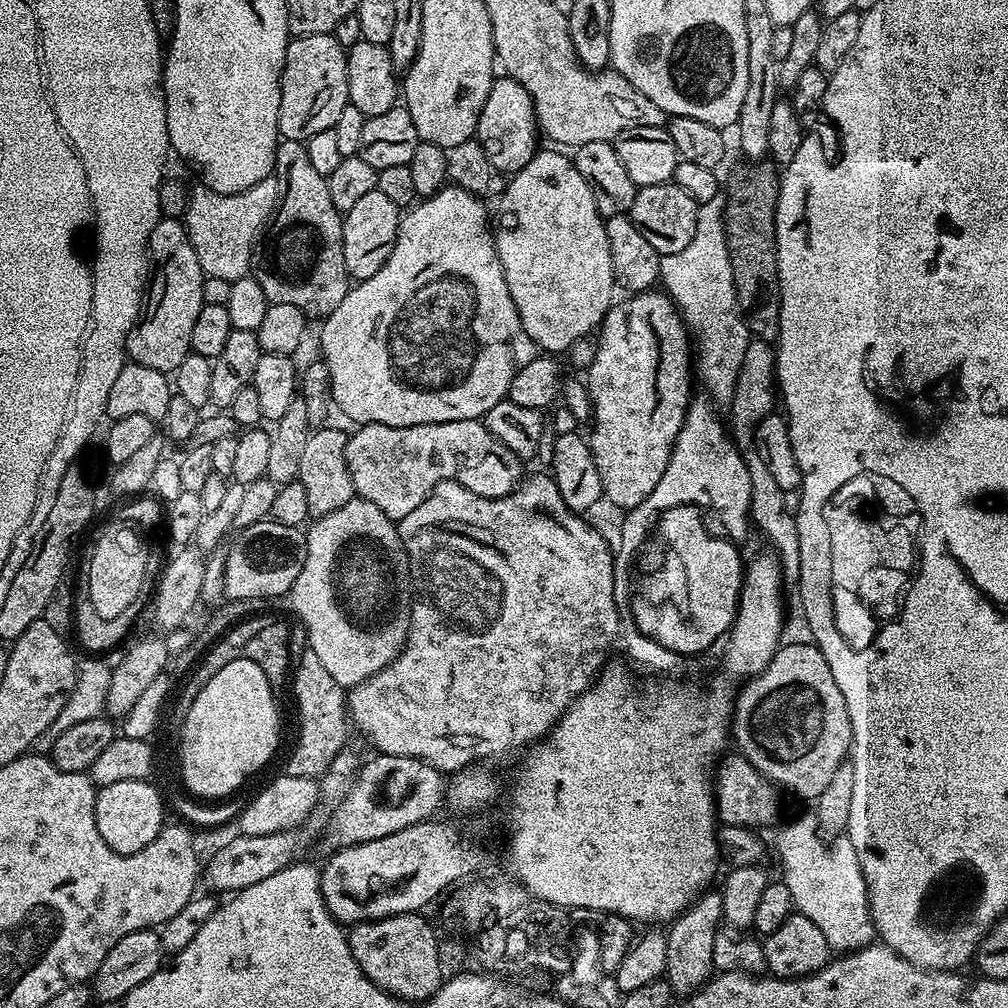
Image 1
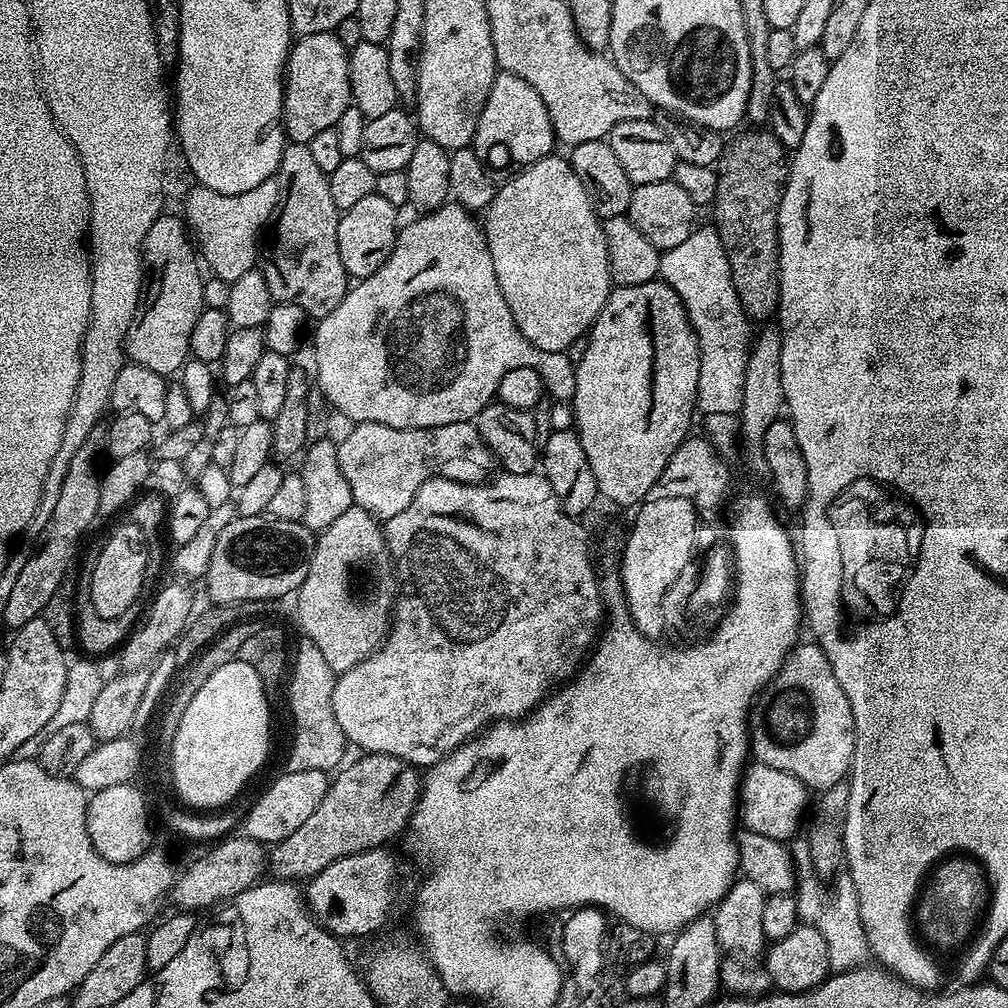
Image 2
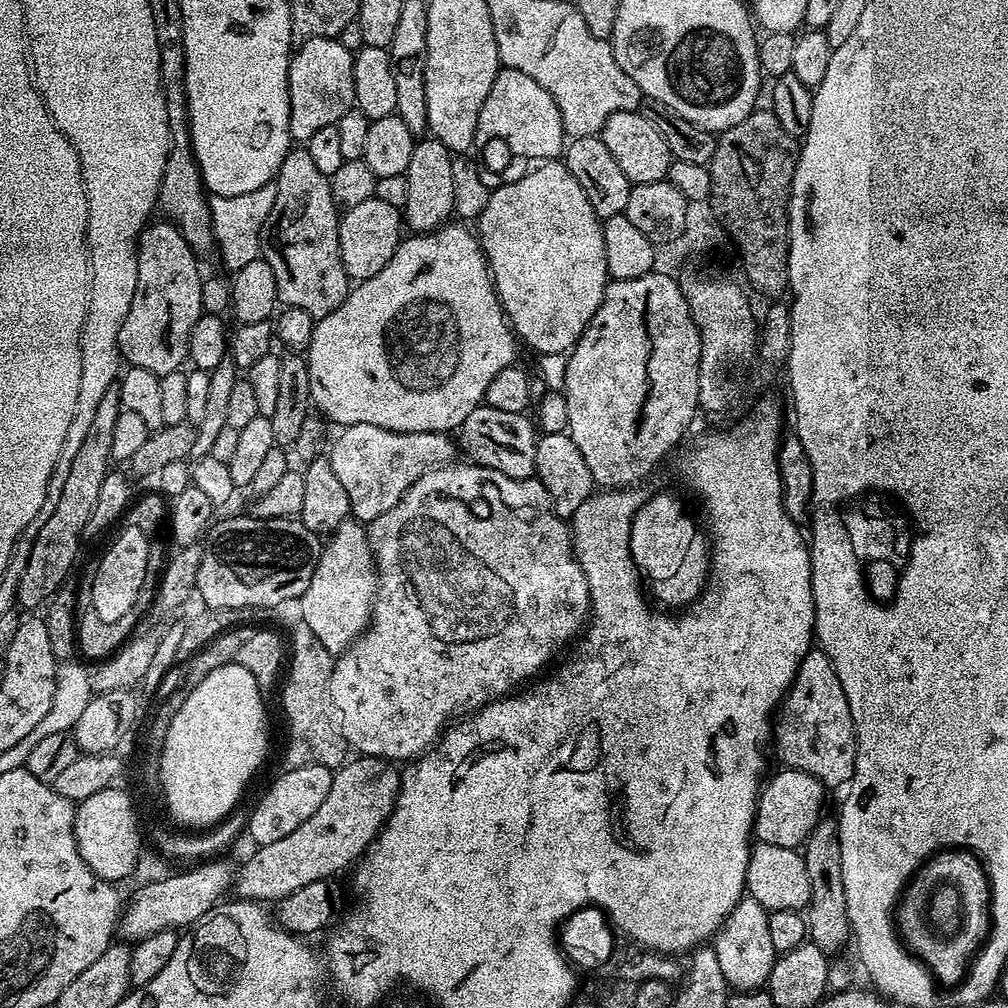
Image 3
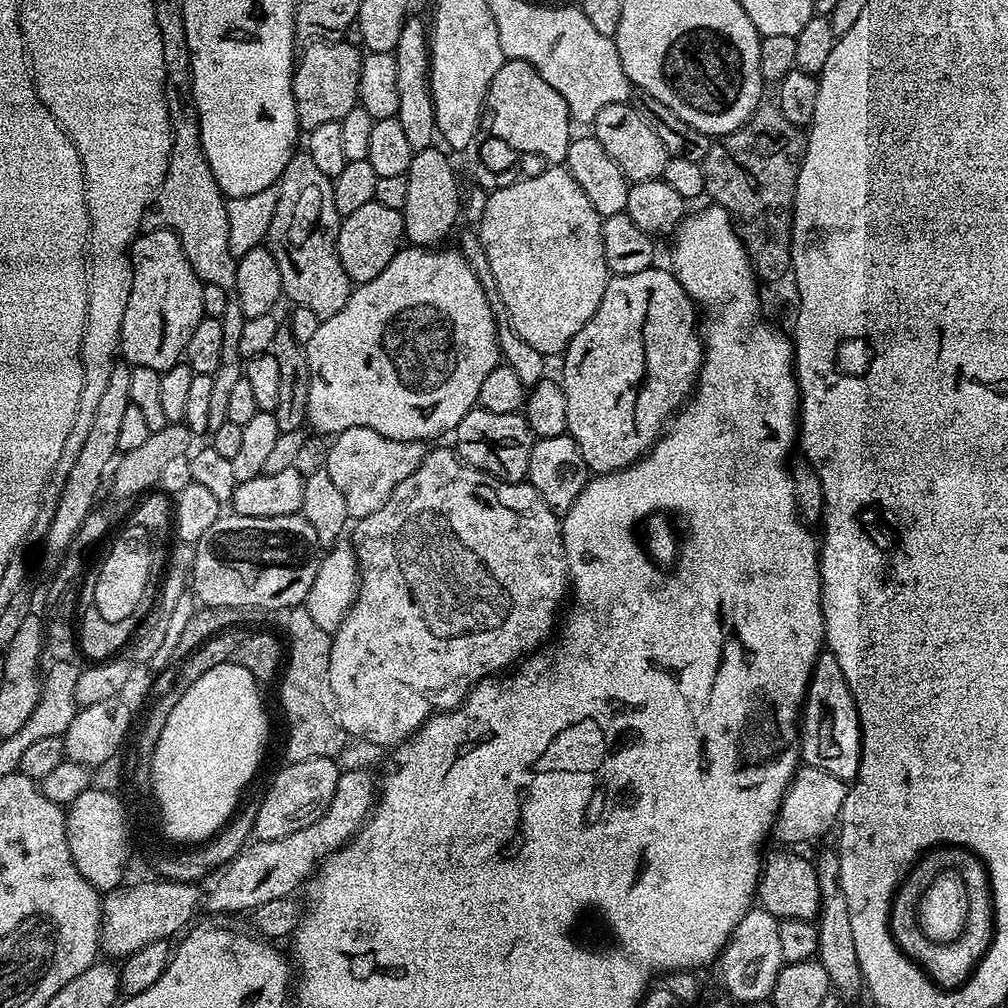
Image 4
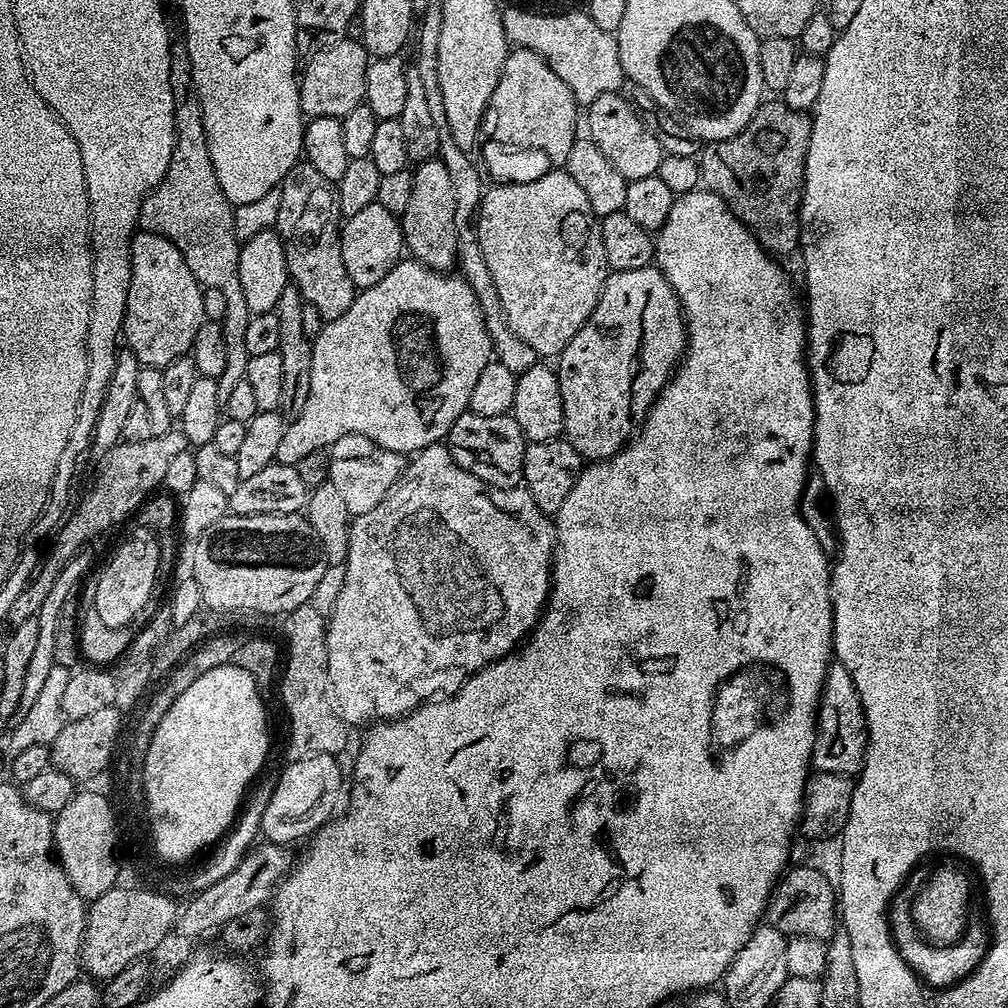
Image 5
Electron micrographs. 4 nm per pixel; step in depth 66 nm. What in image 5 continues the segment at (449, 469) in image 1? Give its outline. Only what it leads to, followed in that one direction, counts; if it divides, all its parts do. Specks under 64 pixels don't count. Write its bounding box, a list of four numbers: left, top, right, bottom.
[327,434,405,518]

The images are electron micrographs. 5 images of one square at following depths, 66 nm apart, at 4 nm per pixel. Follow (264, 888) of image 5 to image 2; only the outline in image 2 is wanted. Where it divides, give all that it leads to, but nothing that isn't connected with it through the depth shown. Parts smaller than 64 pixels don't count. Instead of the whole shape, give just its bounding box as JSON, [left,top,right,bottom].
[266,752,422,882]

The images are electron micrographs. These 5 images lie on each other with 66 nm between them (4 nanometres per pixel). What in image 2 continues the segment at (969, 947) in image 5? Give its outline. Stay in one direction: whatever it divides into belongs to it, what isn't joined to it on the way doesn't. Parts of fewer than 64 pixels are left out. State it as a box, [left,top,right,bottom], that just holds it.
[913,854,990,950]

